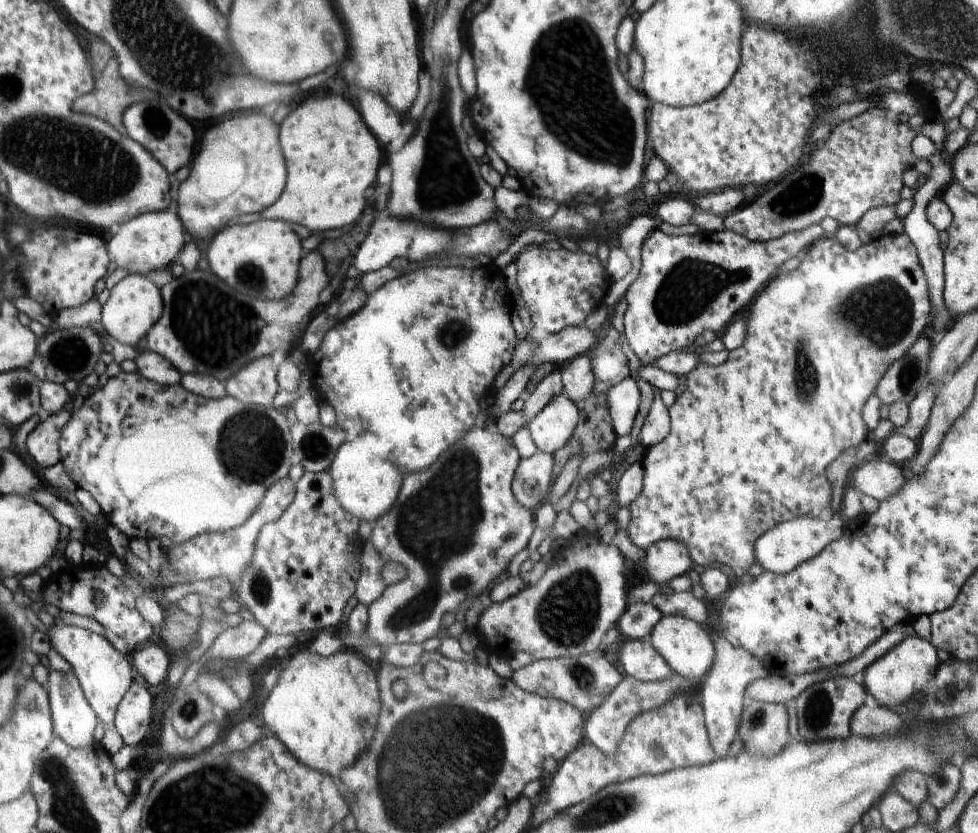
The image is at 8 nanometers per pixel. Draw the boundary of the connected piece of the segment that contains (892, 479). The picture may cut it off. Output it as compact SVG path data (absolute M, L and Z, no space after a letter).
M876 457L860 461L852 474L852 486L863 495L867 494L883 501L899 494L907 481L902 467L892 462L884 462Z

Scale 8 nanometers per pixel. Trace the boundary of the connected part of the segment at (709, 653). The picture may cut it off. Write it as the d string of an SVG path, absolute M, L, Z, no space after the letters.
M663 616L652 629L650 642L670 665L673 672L690 679L692 684L702 682L707 670L711 667L714 658L714 645L707 626L700 625L689 618L681 616Z

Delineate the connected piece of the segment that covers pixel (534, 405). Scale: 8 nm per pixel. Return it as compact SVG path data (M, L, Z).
M557 367L548 376L543 378L534 392L525 395L525 405L522 412L529 418L529 420L540 412L543 406L546 406L554 397L564 394L565 388L563 380L561 379L561 367Z

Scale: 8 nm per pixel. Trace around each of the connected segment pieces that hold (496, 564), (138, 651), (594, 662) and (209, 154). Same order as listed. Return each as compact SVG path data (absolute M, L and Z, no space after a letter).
M472 425L471 429L467 433L464 433L459 441L454 442L452 446L448 446L448 450L442 452L442 454L438 456L438 460L435 460L426 470L414 471L404 476L401 489L399 490L396 500L393 502L392 508L372 523L372 531L369 539L377 548L382 558L385 558L386 561L399 562L405 568L407 575L405 579L401 580L399 583L388 585L380 595L380 598L377 598L376 602L372 602L372 604L369 604L367 607L368 620L363 636L369 643L378 644L378 646L385 651L389 646L396 643L421 644L424 640L436 636L436 633L440 629L442 614L444 614L444 612L455 613L459 604L464 602L466 598L473 598L473 600L475 600L481 593L484 593L486 588L490 590L498 581L498 576L500 576L502 570L504 570L505 567L508 568L511 558L528 546L530 537L535 532L536 524L531 512L527 508L521 507L518 502L516 502L516 498L513 497L511 489L513 476L519 465L519 461L519 452L516 450L511 438L501 435L493 428L480 428L480 426Z
M160 646L138 647L130 652L129 658L137 679L146 686L157 687L168 678L170 660Z
M594 652L575 657L533 661L527 666L515 670L511 679L523 691L566 701L586 717L604 702L604 699L618 686L623 677L601 652Z
M260 112L238 113L210 126L204 134L189 177L178 188L180 222L198 240L212 240L210 232L250 212L263 212L275 204L287 184L287 163L279 141L279 126Z

